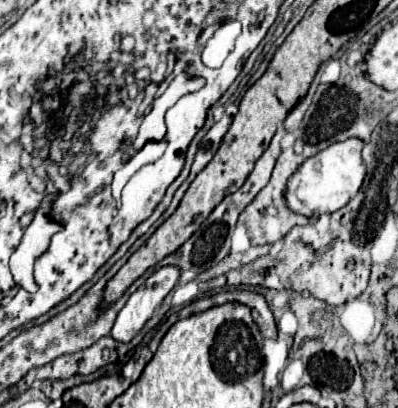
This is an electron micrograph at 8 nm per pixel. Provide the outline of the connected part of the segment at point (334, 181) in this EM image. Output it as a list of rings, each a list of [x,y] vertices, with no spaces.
[[[348,138],[344,142],[330,144],[326,150],[308,158],[288,180],[288,186],[286,186],[288,206],[294,212],[304,214],[308,218],[318,218],[322,214],[332,214],[344,208],[350,202],[350,198],[356,196],[356,192],[360,190],[366,178],[362,148],[364,148],[364,142],[360,138]]]

